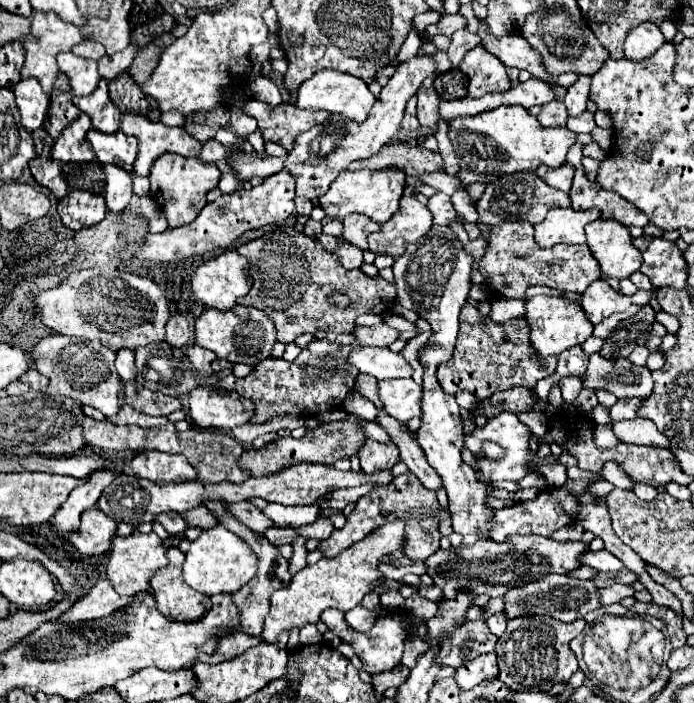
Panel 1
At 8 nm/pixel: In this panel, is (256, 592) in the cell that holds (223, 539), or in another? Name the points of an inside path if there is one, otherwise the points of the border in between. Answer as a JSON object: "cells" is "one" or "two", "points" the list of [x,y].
{"cells":"two","points":[[219,524],[233,531],[240,539],[248,543],[250,549],[258,558],[256,577],[232,595]]}

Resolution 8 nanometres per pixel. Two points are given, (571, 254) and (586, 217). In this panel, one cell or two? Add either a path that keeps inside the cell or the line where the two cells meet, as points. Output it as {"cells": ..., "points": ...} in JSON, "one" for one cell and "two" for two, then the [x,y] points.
{"cells":"two","points":[[534,227],[534,239],[536,240],[536,243],[540,247],[542,247],[542,249],[549,249],[550,247],[555,247],[559,244],[587,244]]}

